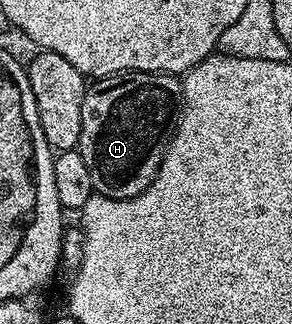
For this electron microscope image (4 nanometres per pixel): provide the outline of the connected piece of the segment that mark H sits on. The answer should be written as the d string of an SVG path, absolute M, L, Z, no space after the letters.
M115 73L112 77L96 78L86 88L83 99L83 131L79 131L77 149L91 170L94 194L111 199L131 199L151 187L165 158L169 140L177 130L182 104L182 78L171 73Z

